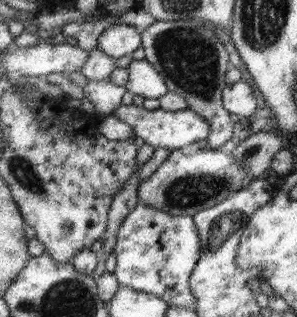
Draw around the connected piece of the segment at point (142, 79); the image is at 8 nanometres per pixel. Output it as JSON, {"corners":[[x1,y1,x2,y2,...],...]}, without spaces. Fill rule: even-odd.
{"corners":[[145,59,132,60,126,68,129,77,124,87,135,96,158,99,170,92,165,78,156,66,151,65,151,62]]}

